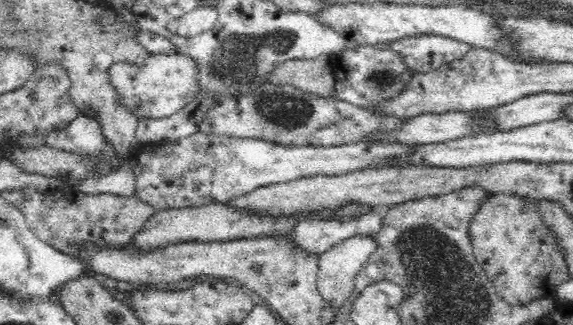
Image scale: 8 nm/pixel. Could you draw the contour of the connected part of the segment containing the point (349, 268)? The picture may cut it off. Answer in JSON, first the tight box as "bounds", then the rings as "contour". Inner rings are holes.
{"bounds":[317,235,376,309],"contour":[[[355,235],[344,239],[341,243],[331,247],[319,258],[317,288],[323,300],[331,307],[338,309],[355,293],[355,281],[359,270],[364,269],[365,263],[376,251],[376,243],[371,236]]]}

